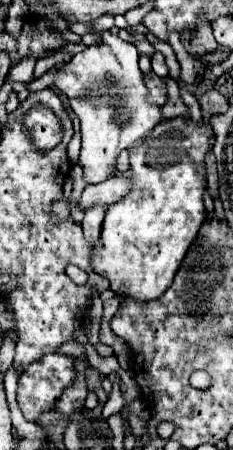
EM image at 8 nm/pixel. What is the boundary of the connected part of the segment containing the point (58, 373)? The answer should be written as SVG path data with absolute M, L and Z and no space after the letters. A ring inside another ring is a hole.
M50 353L32 362L18 378L18 404L24 418L34 422L40 412L52 410L54 400L73 379L74 360L71 356Z

